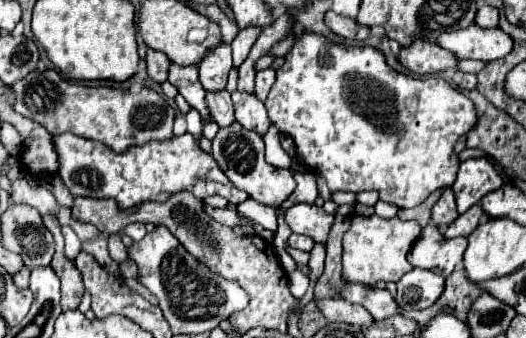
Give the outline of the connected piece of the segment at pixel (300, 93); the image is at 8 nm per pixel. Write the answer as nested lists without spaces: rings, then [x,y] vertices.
[[[313,32],[299,34],[295,46],[285,56],[285,64],[277,70],[277,80],[275,80],[271,92],[269,92],[267,100],[265,100],[265,108],[267,108],[267,114],[269,114],[271,122],[279,128],[279,132],[283,132],[283,134],[287,134],[287,136],[293,138],[295,148],[297,148],[297,160],[301,164],[305,164],[311,172],[323,176],[325,182],[327,182],[327,186],[329,186],[329,190],[331,190],[331,194],[333,192],[377,190],[379,196],[381,196],[381,200],[391,202],[391,204],[397,204],[401,208],[413,208],[419,202],[423,202],[433,190],[453,184],[455,174],[457,174],[457,168],[459,168],[459,160],[457,160],[457,154],[453,152],[453,146],[455,146],[457,138],[463,136],[463,134],[467,134],[473,128],[473,124],[477,122],[473,102],[463,92],[459,92],[449,82],[445,82],[443,78],[429,76],[429,78],[423,80],[423,78],[405,76],[405,74],[393,70],[385,62],[385,54],[381,50],[377,50],[377,48],[371,48],[371,46],[365,46],[365,48],[343,46],[343,44],[337,44],[337,42],[329,42],[329,38],[319,36],[319,34],[313,34]]]

